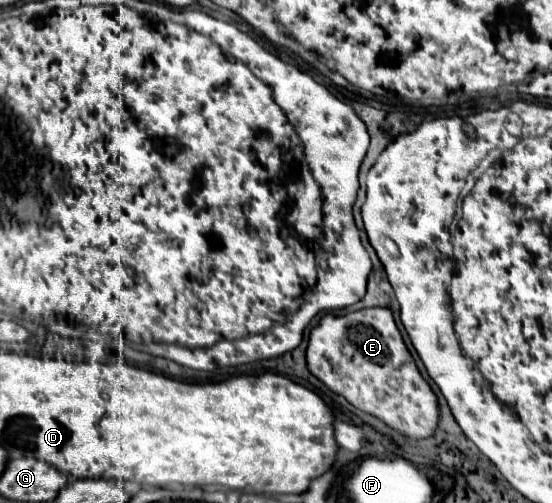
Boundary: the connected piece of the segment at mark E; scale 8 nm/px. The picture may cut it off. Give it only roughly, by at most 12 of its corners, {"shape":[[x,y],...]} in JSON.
{"shape":[[389,308],[327,314],[307,366],[409,438],[439,400]]}

